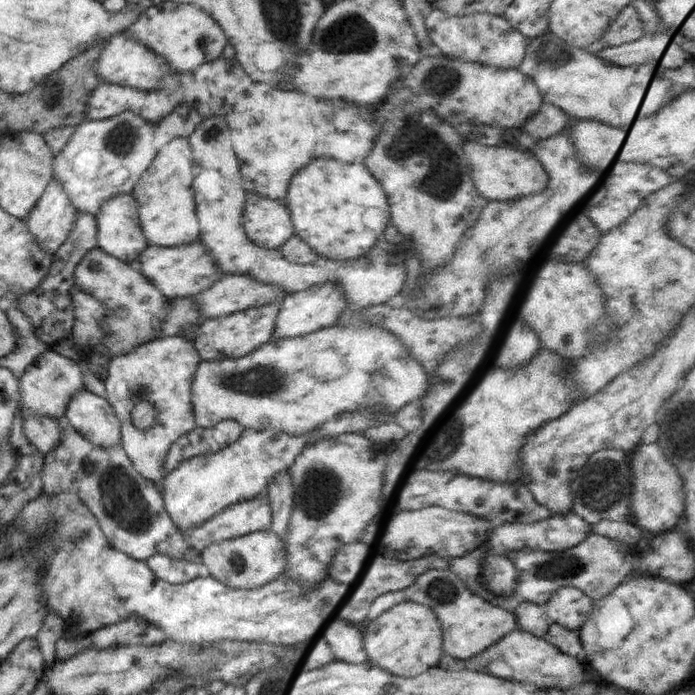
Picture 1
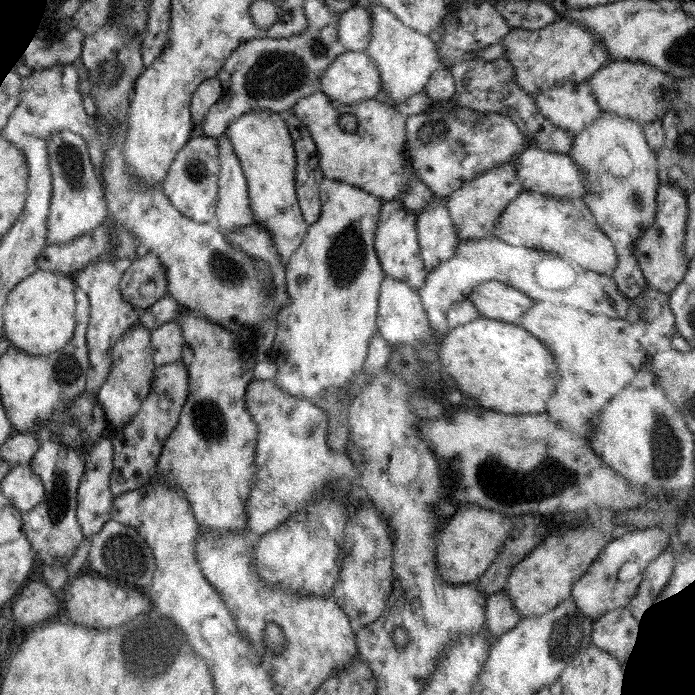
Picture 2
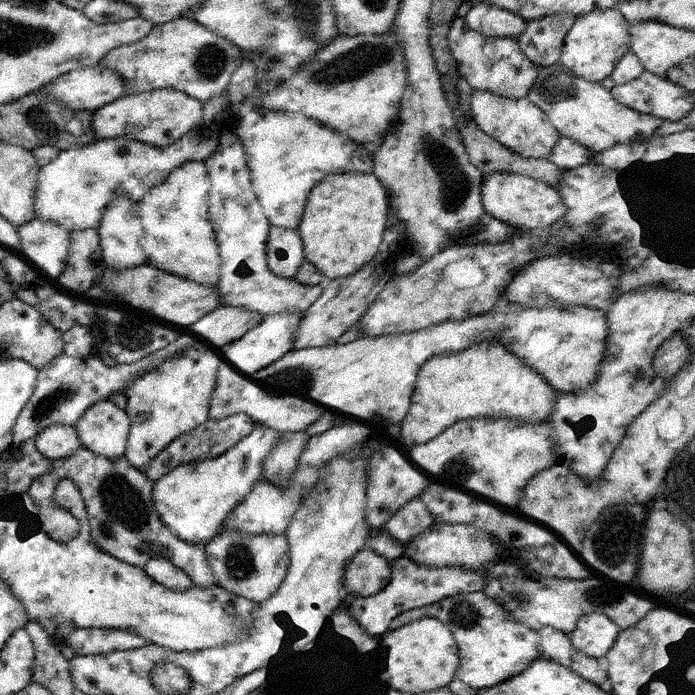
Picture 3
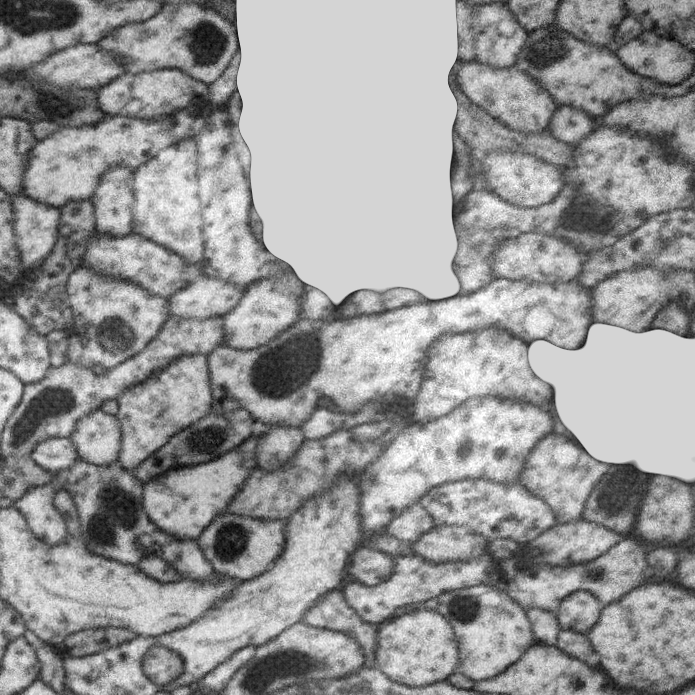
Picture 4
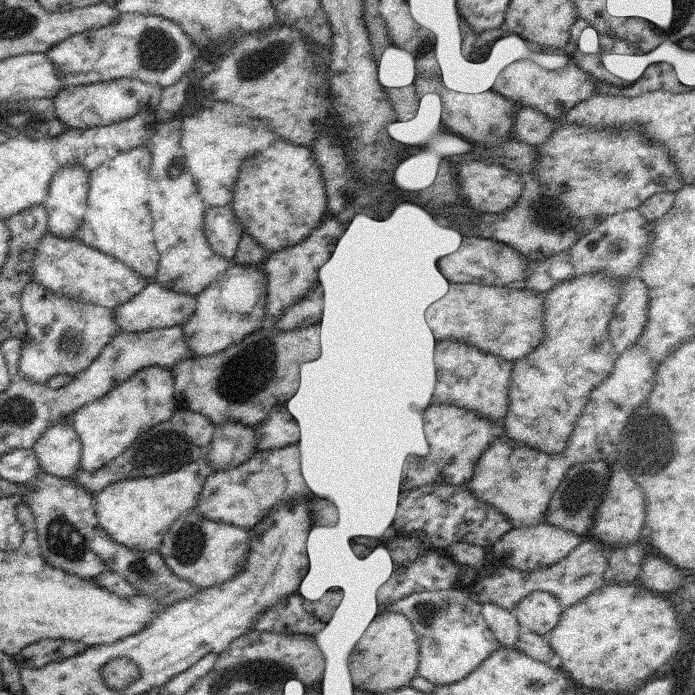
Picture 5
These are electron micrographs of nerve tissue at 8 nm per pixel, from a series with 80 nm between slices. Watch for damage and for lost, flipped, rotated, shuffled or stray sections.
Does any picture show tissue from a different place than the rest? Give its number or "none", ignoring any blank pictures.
none

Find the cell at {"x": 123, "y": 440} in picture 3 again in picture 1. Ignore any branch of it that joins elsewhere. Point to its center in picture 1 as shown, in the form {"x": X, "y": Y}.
{"x": 91, "y": 416}

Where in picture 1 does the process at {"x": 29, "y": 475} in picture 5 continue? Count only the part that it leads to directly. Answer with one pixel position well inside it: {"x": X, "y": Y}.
{"x": 44, "y": 433}

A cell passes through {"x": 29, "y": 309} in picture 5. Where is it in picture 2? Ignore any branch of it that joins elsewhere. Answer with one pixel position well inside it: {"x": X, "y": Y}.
{"x": 447, "y": 152}

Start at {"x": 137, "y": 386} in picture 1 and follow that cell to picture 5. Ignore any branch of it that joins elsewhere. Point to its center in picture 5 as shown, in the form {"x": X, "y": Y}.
{"x": 106, "y": 428}

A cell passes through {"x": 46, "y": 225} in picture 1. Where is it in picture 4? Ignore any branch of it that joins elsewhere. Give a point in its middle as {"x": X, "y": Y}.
{"x": 36, "y": 225}

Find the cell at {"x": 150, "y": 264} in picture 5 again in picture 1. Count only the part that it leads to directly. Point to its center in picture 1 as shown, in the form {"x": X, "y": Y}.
{"x": 164, "y": 193}

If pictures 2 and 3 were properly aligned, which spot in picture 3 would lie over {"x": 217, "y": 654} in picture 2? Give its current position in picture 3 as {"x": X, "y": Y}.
{"x": 693, "y": 412}

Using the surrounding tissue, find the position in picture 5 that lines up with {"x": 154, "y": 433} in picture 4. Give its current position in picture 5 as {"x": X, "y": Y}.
{"x": 113, "y": 442}

